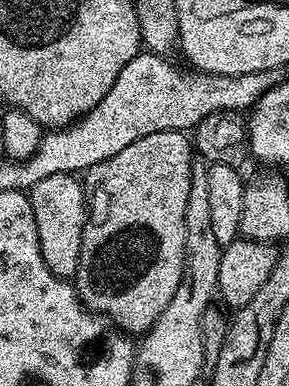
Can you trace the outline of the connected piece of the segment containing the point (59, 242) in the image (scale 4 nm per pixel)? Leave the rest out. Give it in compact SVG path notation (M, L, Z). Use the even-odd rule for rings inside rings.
M51 173L51 177L43 177L34 187L30 187L27 194L31 201L31 209L35 217L35 229L39 233L39 249L45 264L58 277L73 277L77 274L79 253L83 245L83 229L87 218L87 191L76 174Z

